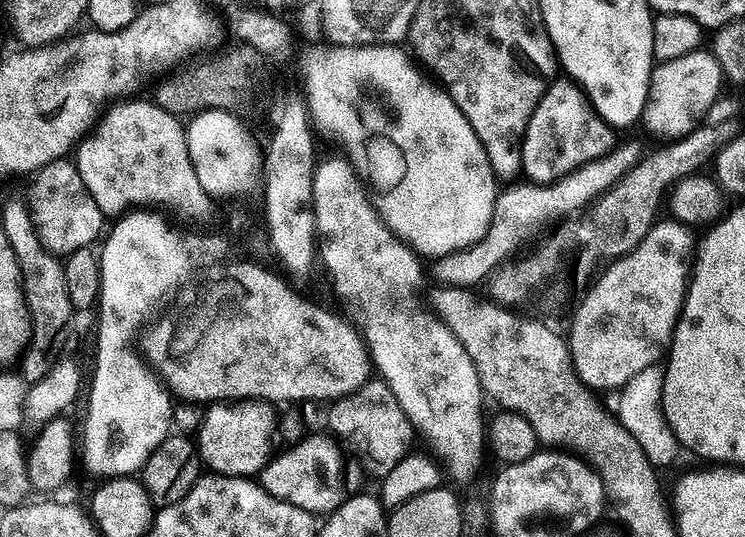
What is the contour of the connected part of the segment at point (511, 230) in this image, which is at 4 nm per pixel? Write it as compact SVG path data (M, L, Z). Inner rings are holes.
M636 140L617 143L615 148L606 154L594 158L594 162L586 162L578 170L566 174L553 184L533 184L531 182L512 182L505 190L497 191L494 202L494 214L490 218L490 226L486 226L486 234L478 238L468 248L441 256L435 261L436 276L441 285L449 288L472 288L483 279L491 277L497 268L509 258L515 257L520 247L531 236L536 236L547 224L555 225L565 218L572 218L588 207L592 201L610 186L614 186L642 158L640 144Z

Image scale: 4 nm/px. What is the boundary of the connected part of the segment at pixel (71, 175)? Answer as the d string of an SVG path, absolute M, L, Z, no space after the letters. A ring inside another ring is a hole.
M71 159L55 160L42 166L31 180L32 186L26 195L28 210L41 242L57 257L69 256L79 248L92 248L101 239L106 217L100 211L98 202L94 202L90 190L86 190L86 182L82 182L82 174L78 174Z

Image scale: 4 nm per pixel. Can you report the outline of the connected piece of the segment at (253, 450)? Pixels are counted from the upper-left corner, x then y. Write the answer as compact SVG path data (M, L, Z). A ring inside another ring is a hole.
M267 400L213 402L204 408L204 421L195 433L194 443L203 467L218 476L255 477L273 455L272 435L277 435L277 409Z

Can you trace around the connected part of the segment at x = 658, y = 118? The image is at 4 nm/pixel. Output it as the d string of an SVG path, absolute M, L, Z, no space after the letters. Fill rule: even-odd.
M697 50L668 63L653 67L651 86L648 88L647 104L642 117L647 128L666 138L688 135L705 119L720 92L722 73L720 63L708 50Z

